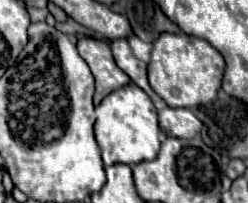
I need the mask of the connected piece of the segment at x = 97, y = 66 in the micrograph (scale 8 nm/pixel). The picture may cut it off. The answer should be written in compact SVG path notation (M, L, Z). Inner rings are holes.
M82 37L78 41L80 57L90 65L96 79L96 95L94 103L98 105L108 93L132 83L130 77L114 63L110 45L106 41L98 41L92 37Z

